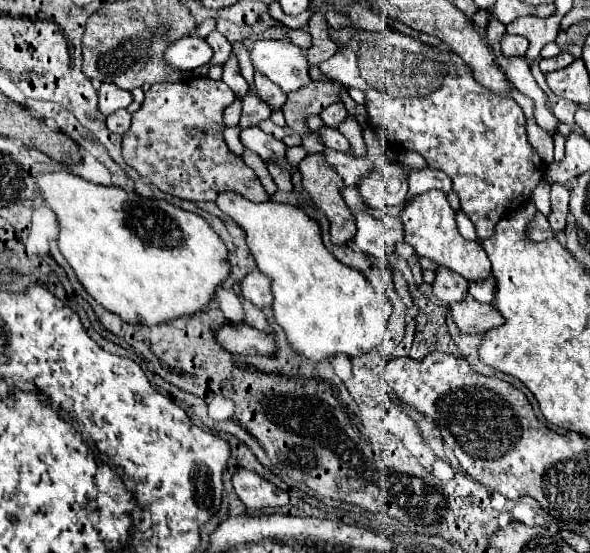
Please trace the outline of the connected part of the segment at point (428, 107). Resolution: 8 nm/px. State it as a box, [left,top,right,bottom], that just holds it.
[319,29,545,239]

